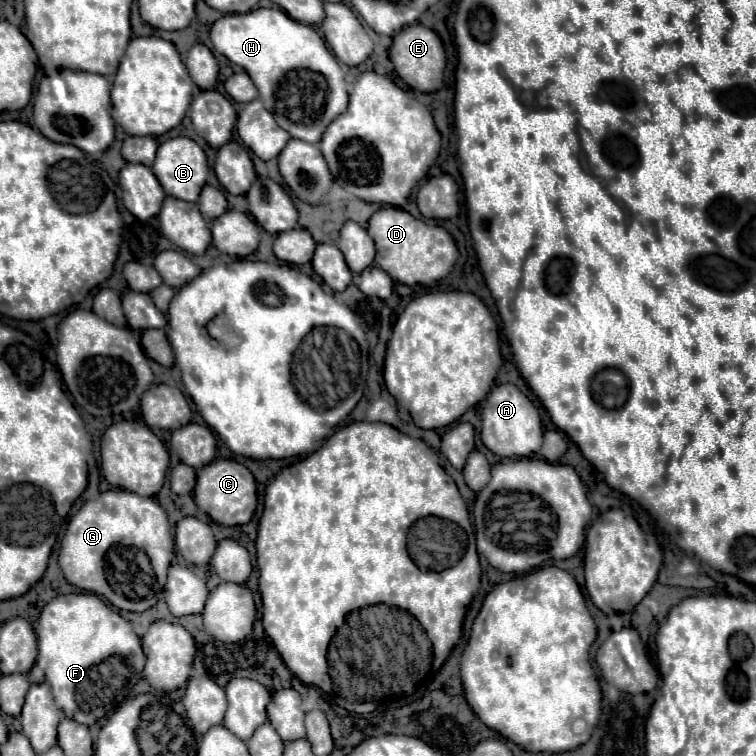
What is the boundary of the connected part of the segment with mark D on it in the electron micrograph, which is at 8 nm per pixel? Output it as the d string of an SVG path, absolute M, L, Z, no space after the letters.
M380 208L368 222L368 234L376 244L376 260L374 264L384 268L392 276L392 280L414 286L414 284L432 284L442 280L454 266L456 260L456 244L452 236L440 228L424 224L416 220L402 208Z

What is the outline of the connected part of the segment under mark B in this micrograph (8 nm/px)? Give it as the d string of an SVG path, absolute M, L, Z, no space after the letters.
M178 136L178 138L170 138L166 142L160 144L158 152L156 152L156 160L152 164L152 172L154 176L160 180L164 192L168 196L174 196L178 200L188 200L188 202L196 202L200 196L202 186L206 184L206 176L208 176L208 162L206 162L206 154L204 150L190 138Z

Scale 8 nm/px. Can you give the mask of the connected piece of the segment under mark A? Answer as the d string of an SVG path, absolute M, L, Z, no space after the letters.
M498 384L482 402L482 432L484 446L502 458L532 456L542 446L542 422L534 404L514 384Z

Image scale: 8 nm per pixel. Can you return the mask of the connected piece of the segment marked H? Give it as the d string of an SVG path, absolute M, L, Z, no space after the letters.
M256 8L246 14L226 14L210 28L214 48L248 72L264 108L292 136L318 144L326 126L346 110L344 72L324 40L310 26L292 20L284 10Z

